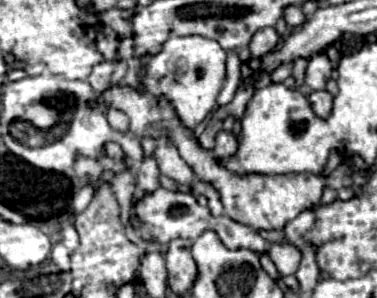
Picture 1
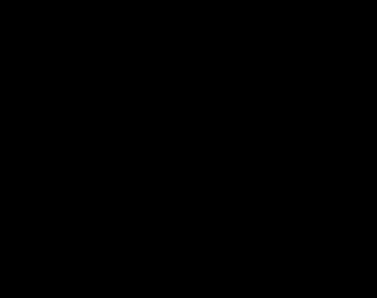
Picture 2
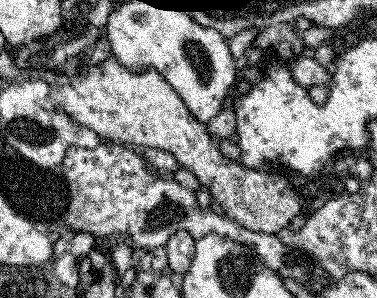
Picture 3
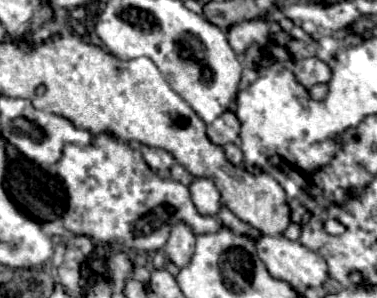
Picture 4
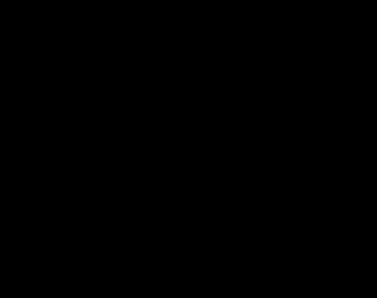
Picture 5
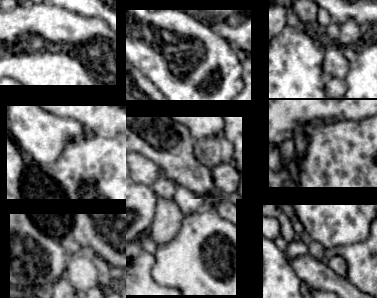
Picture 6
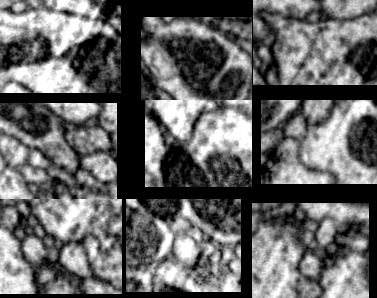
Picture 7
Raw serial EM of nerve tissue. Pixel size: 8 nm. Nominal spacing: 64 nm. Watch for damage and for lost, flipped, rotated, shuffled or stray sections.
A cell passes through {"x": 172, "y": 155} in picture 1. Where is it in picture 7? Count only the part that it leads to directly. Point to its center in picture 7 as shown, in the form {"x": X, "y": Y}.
{"x": 16, "y": 154}

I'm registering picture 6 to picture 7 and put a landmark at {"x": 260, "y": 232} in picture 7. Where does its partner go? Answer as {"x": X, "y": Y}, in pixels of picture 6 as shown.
{"x": 286, "y": 27}

